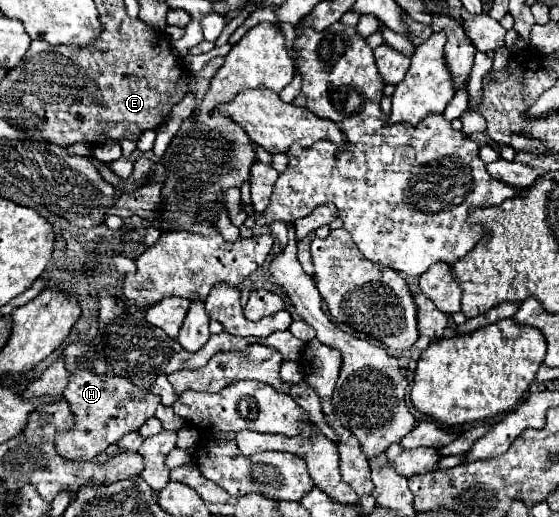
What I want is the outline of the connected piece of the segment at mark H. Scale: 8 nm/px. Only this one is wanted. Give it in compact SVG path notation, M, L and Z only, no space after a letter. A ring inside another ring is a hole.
M71 343L65 347L63 355L67 357L67 369L71 373L63 395L77 417L77 423L71 431L57 433L55 437L57 451L65 459L93 459L125 433L137 431L149 417L155 415L155 409L161 403L159 395L141 391L133 387L129 379L117 377L105 363L103 351L99 347L87 343Z

